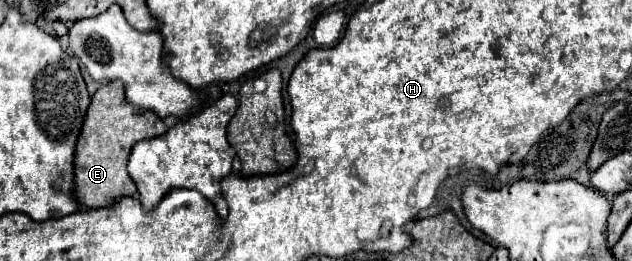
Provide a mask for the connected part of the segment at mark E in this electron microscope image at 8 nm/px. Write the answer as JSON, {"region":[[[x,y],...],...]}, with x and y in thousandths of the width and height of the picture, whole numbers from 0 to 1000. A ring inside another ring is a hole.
{"region":[[[190,303],[161,326],[142,395],[130,510],[123,525],[120,586],[120,686],[117,747],[133,793],[180,785],[190,755],[215,755],[218,724],[199,655],[209,563],[225,533],[253,525],[266,502],[259,464],[234,418],[209,410],[196,364],[196,318]]]}

